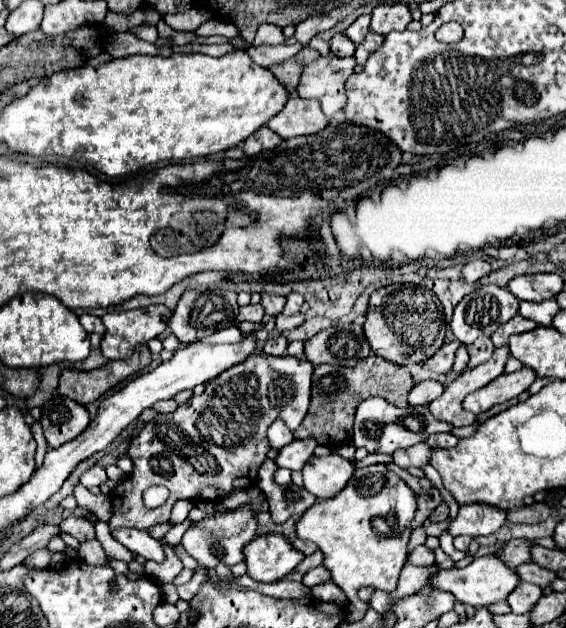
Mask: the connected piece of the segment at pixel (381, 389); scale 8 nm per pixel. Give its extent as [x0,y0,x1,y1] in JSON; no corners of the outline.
[294,354,414,448]

